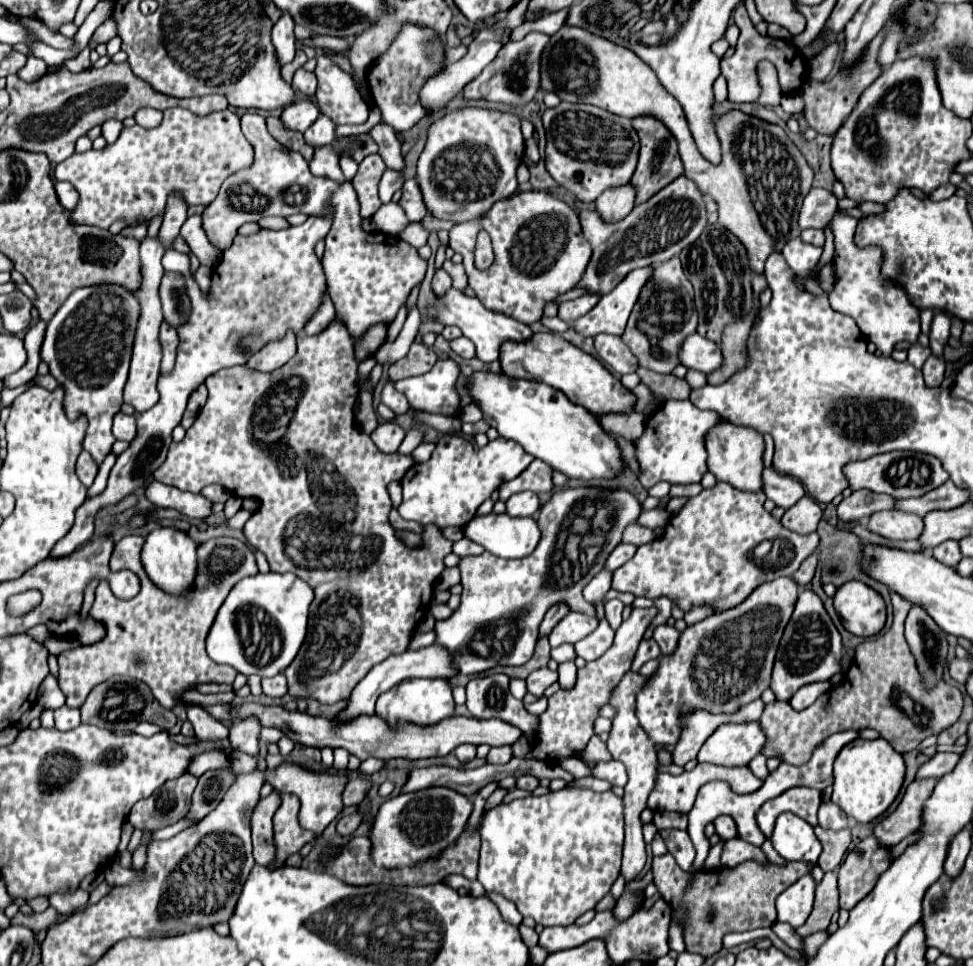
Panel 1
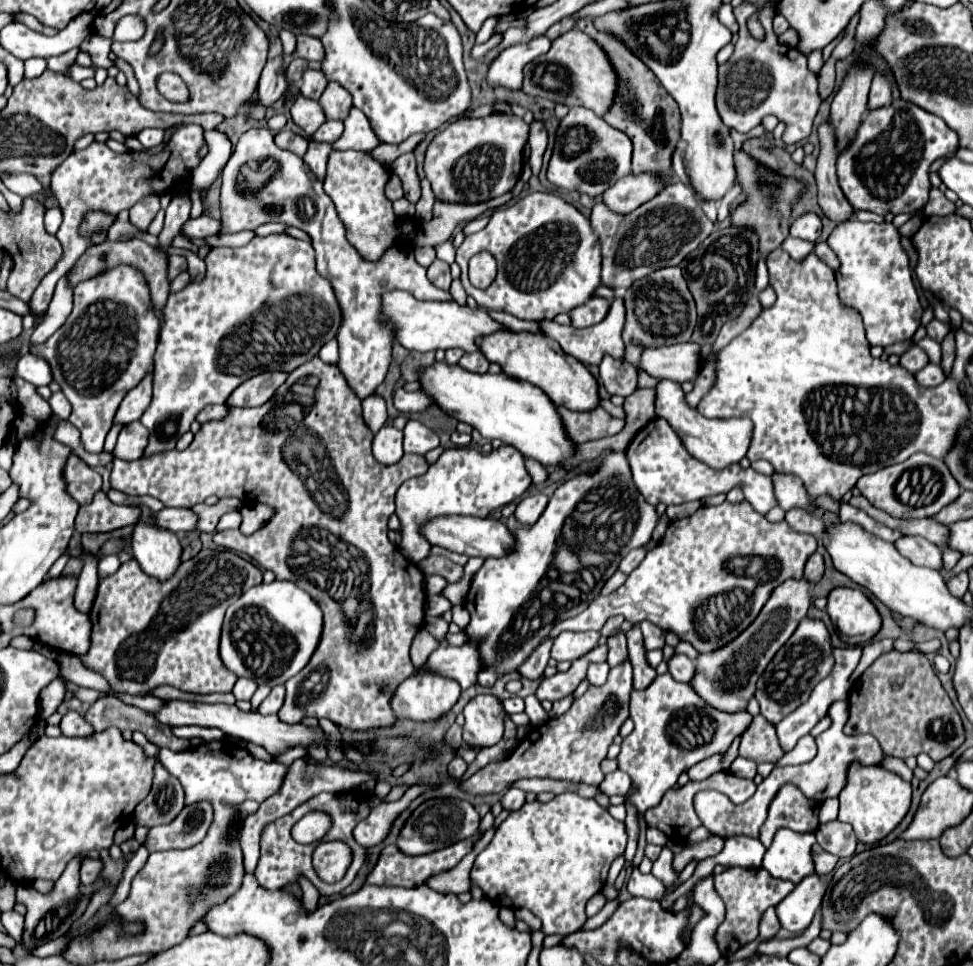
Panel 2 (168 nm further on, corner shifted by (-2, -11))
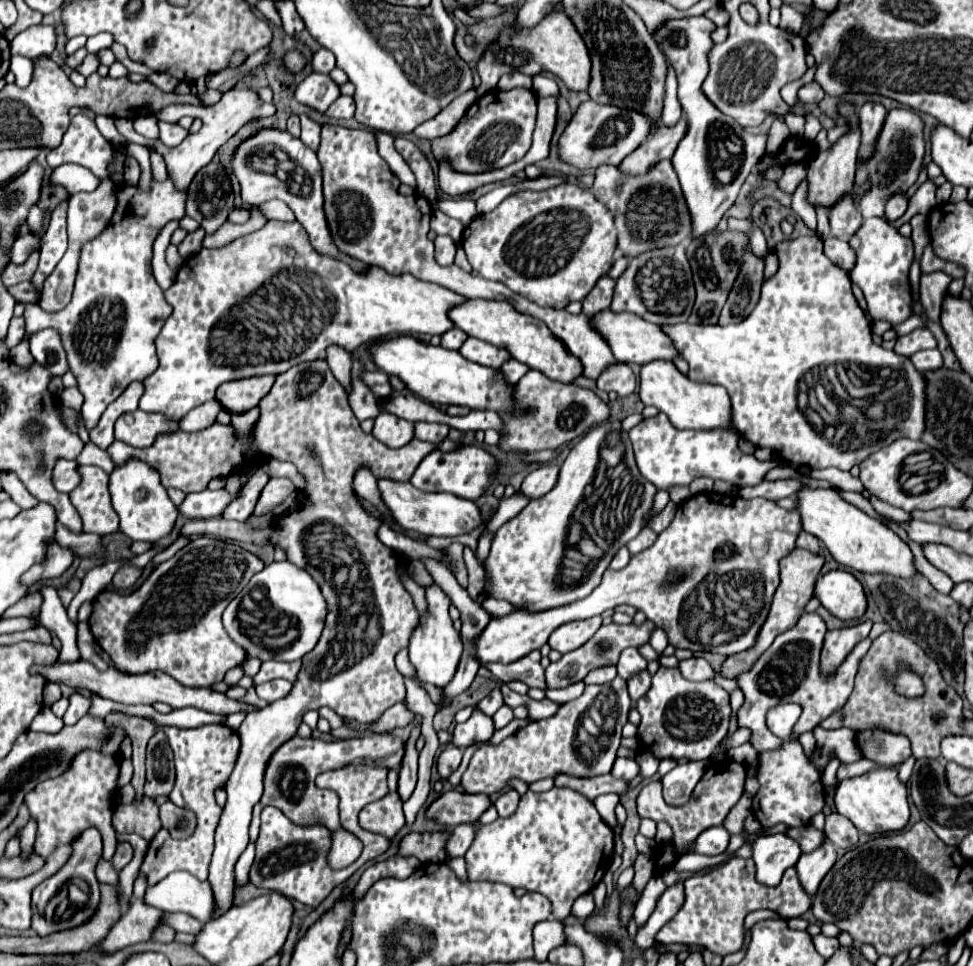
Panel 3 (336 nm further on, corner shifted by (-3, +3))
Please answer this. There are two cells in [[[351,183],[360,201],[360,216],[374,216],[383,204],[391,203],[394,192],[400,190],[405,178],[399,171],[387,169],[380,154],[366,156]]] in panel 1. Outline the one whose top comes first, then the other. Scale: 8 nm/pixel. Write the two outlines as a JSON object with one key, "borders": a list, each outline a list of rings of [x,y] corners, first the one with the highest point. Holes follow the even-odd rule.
{"borders":[[[[378,153],[366,156],[360,163],[351,183],[360,201],[361,218],[374,216],[383,206],[379,198],[379,182],[386,170],[386,163]]],[[[387,169],[379,182],[379,198],[383,204],[391,203],[394,192],[400,190],[404,184],[405,178],[399,171]]]]}

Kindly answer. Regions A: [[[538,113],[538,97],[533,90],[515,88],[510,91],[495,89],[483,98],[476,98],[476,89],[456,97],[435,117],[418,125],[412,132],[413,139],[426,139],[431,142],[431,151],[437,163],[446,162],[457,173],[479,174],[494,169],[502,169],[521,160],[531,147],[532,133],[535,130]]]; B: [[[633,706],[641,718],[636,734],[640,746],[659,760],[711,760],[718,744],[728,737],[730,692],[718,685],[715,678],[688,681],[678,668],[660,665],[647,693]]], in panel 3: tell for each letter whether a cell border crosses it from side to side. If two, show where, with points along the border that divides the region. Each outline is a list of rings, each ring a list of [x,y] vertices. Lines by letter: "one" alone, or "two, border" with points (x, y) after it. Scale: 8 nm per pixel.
A: two, border (476, 98), (448, 132), (430, 140)
B: one

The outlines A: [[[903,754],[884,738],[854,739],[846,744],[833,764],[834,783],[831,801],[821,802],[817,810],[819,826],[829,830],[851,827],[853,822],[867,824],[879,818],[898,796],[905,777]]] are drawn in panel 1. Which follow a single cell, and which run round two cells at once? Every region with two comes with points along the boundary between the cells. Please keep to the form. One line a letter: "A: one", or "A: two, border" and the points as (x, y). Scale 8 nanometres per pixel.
A: two, border (831, 801), (843, 811), (852, 822)

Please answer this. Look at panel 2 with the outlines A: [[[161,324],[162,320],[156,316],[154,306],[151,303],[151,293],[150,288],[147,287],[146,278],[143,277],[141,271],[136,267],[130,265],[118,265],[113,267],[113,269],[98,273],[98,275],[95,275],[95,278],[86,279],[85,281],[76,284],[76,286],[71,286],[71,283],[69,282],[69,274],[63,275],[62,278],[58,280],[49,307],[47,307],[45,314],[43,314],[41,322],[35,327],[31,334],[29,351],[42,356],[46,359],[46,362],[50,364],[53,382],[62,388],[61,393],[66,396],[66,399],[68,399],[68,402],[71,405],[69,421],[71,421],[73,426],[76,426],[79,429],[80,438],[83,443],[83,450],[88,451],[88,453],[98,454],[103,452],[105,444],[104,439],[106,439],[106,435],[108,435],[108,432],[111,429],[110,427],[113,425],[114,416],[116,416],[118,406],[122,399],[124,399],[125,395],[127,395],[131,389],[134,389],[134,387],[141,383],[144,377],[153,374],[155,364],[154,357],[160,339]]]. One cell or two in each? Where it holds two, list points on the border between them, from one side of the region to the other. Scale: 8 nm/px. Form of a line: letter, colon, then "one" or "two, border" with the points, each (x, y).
A: two, border (73, 286), (72, 308), (69, 315), (43, 342), (31, 344)

